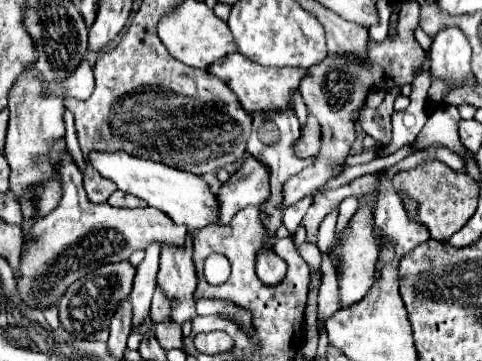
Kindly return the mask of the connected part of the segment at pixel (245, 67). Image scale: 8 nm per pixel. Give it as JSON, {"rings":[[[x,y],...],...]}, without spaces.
{"rings":[[[227,54],[221,60],[217,60],[215,64],[207,66],[207,72],[221,78],[237,96],[237,100],[241,102],[241,106],[247,112],[255,112],[255,110],[271,110],[271,108],[287,108],[291,106],[289,94],[293,90],[297,90],[299,80],[305,76],[303,68],[267,68],[261,64],[255,64],[251,60],[247,60],[245,56],[235,54]]]}

